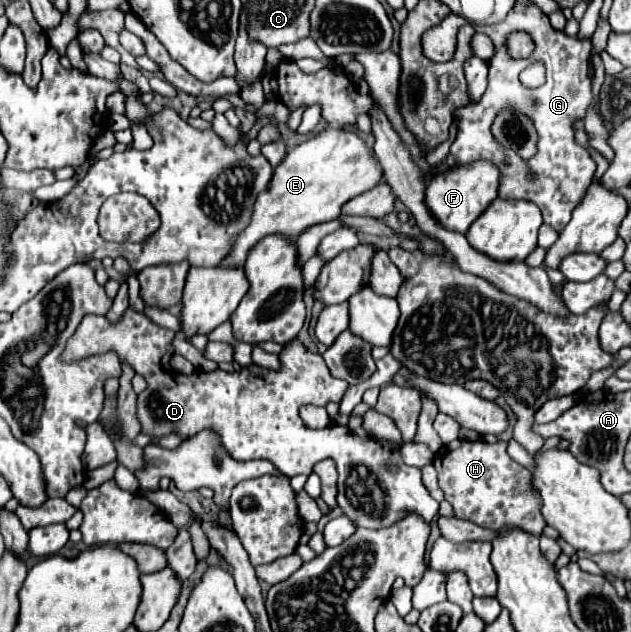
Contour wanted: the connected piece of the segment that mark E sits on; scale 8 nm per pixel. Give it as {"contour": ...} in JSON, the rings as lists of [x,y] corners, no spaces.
{"contour":[[[326,128],[322,134],[290,150],[274,168],[270,184],[256,196],[250,224],[234,238],[228,256],[218,264],[218,268],[244,266],[250,248],[266,236],[278,234],[294,242],[302,232],[306,232],[306,228],[338,218],[346,200],[378,186],[380,178],[382,170],[376,166],[374,156],[356,132]]]}

